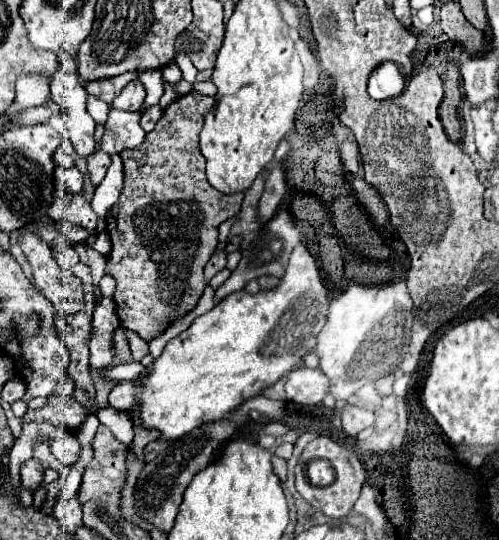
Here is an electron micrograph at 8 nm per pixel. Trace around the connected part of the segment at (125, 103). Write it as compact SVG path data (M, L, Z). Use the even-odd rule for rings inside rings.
M132 80L124 86L124 90L120 90L120 94L112 100L112 106L114 108L120 108L120 110L128 110L128 112L134 112L134 110L140 110L140 106L144 104L144 98L146 98L146 90L144 86L140 84L140 80Z

